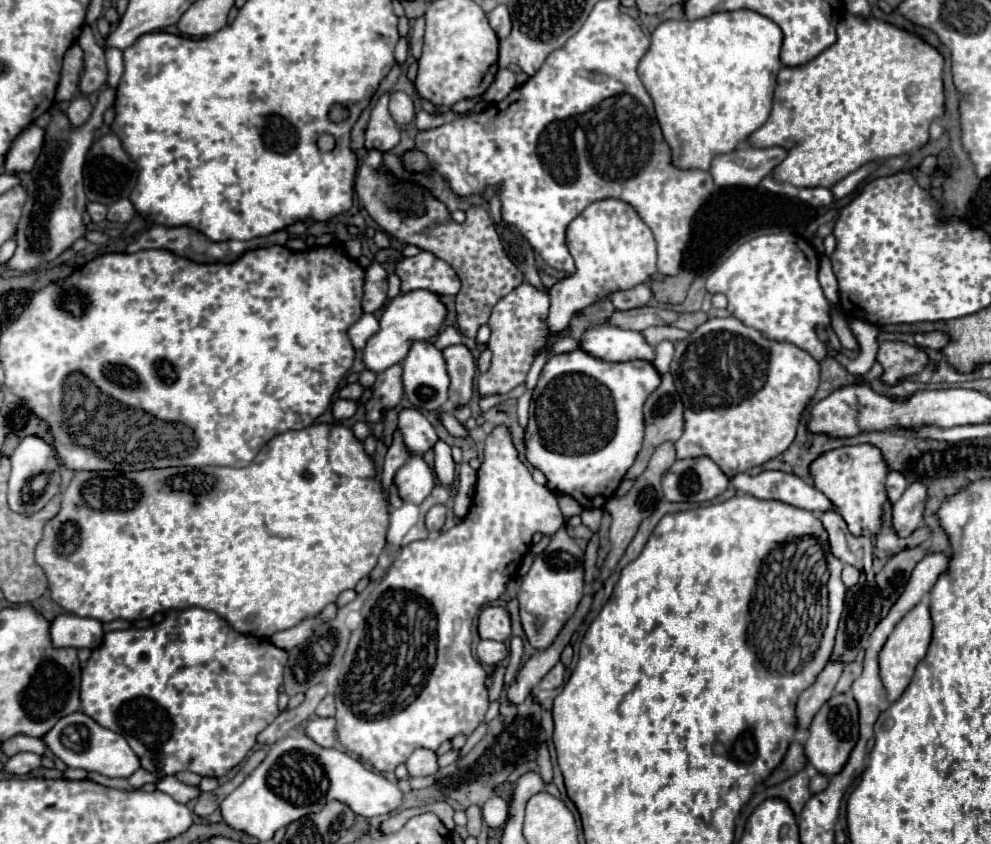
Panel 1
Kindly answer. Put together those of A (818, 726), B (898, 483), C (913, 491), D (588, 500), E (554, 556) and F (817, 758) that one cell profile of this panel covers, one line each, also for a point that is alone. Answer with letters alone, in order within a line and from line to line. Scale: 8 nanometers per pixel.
A F
B
C
D
E

